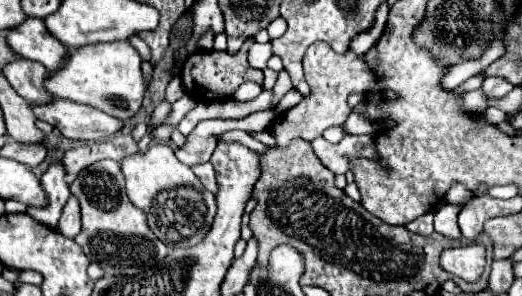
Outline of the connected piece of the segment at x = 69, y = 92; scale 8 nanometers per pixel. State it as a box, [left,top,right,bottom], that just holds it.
[46,42,144,120]

